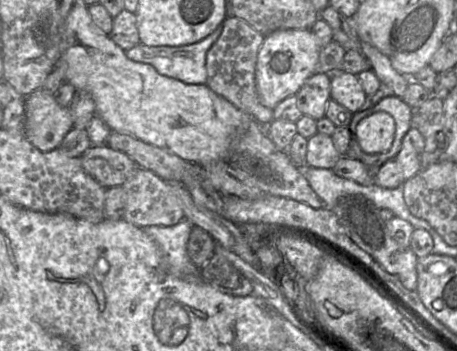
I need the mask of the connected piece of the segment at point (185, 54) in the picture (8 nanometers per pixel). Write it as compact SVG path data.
M222 24L204 39L181 46L137 44L125 51L135 61L152 65L161 75L187 84L207 85L206 53L222 32Z

